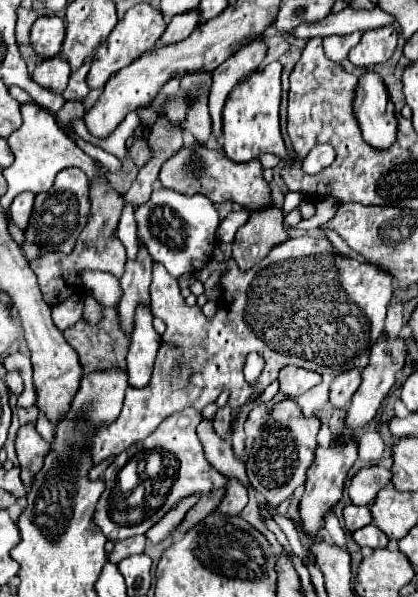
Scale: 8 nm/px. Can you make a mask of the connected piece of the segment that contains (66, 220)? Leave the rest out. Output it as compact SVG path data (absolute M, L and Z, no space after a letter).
M65 168L57 174L51 188L53 194L41 194L45 200L35 200L31 220L25 228L25 240L41 246L43 252L63 252L71 254L75 240L79 238L87 216L89 216L89 180L77 168Z

